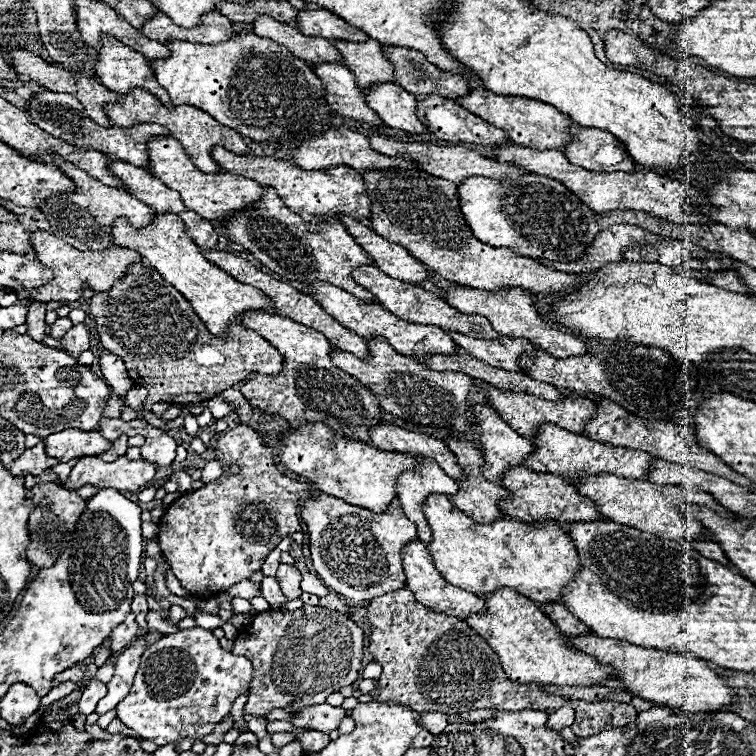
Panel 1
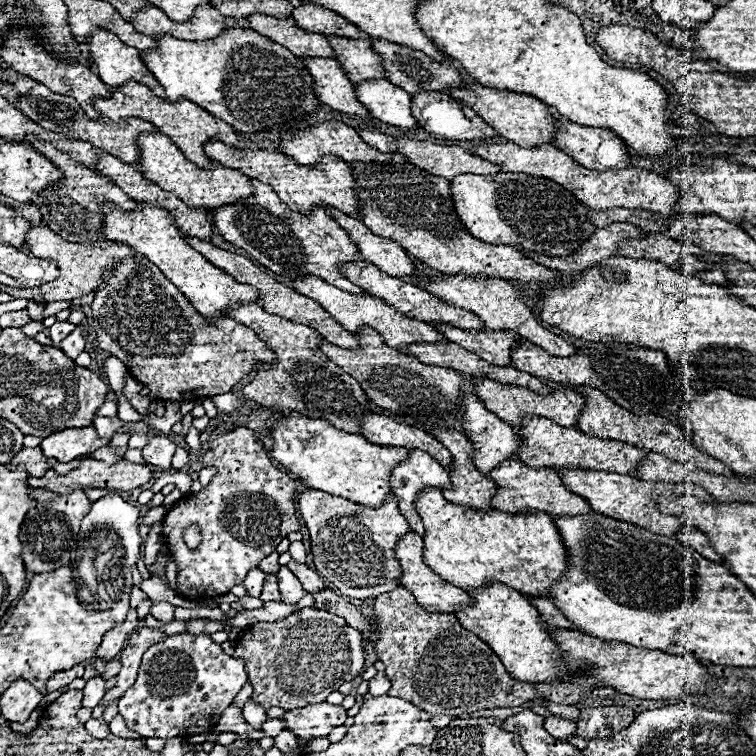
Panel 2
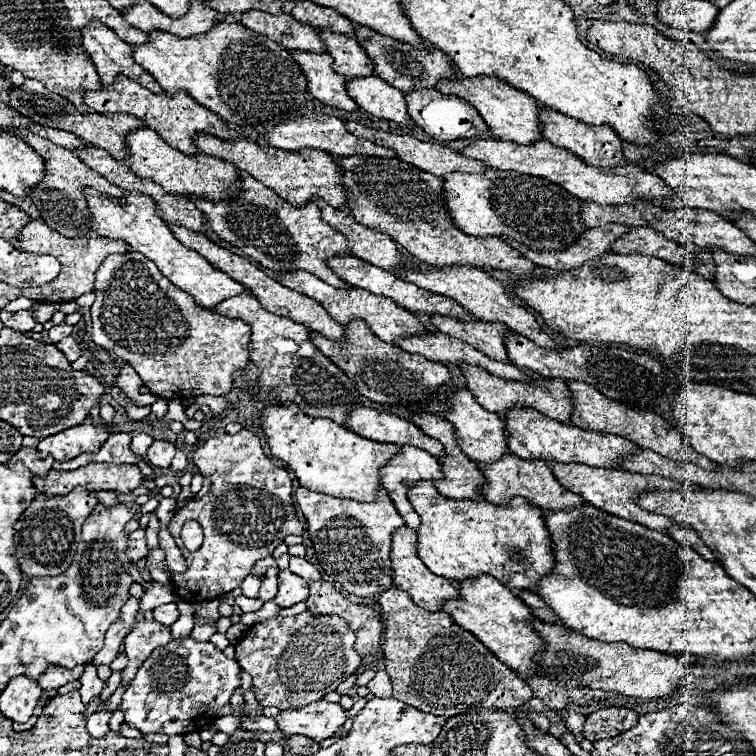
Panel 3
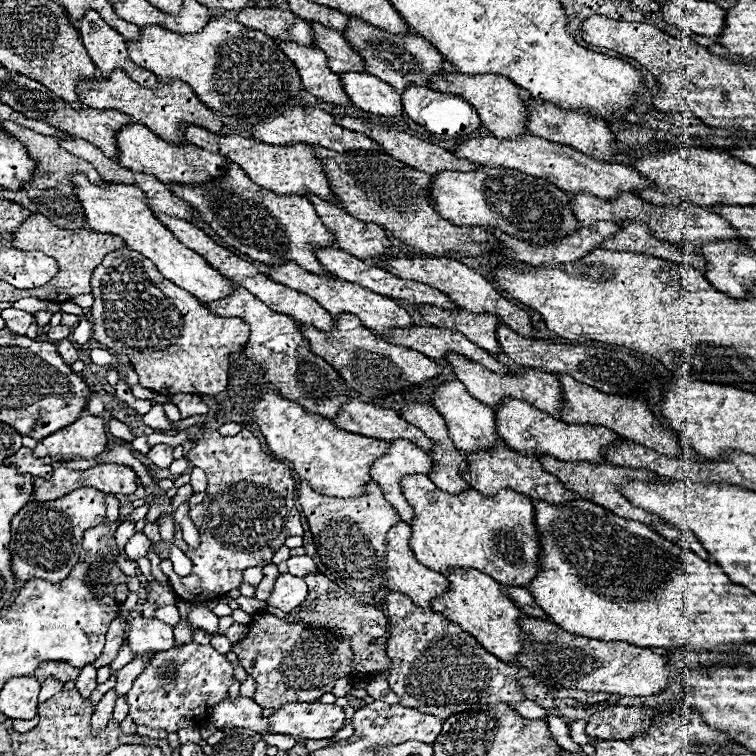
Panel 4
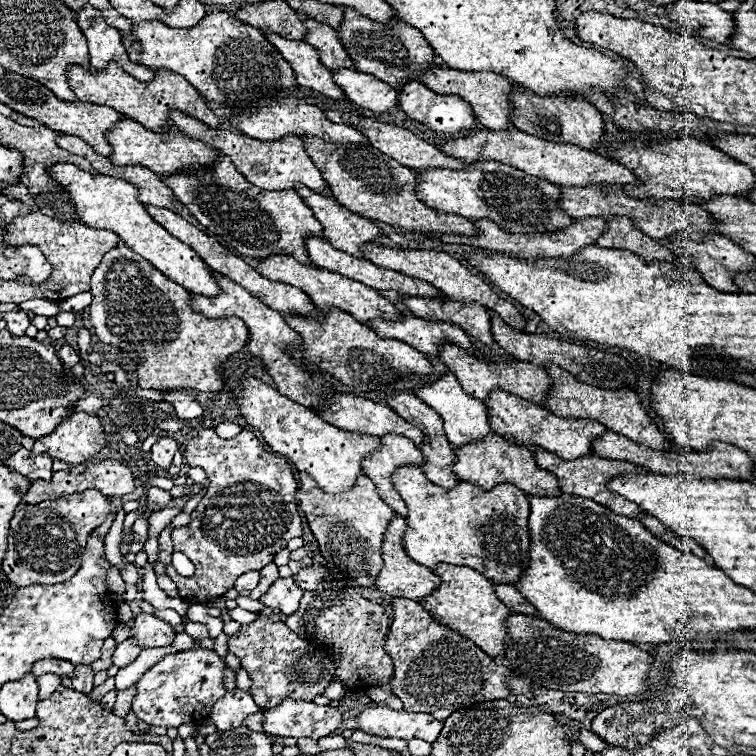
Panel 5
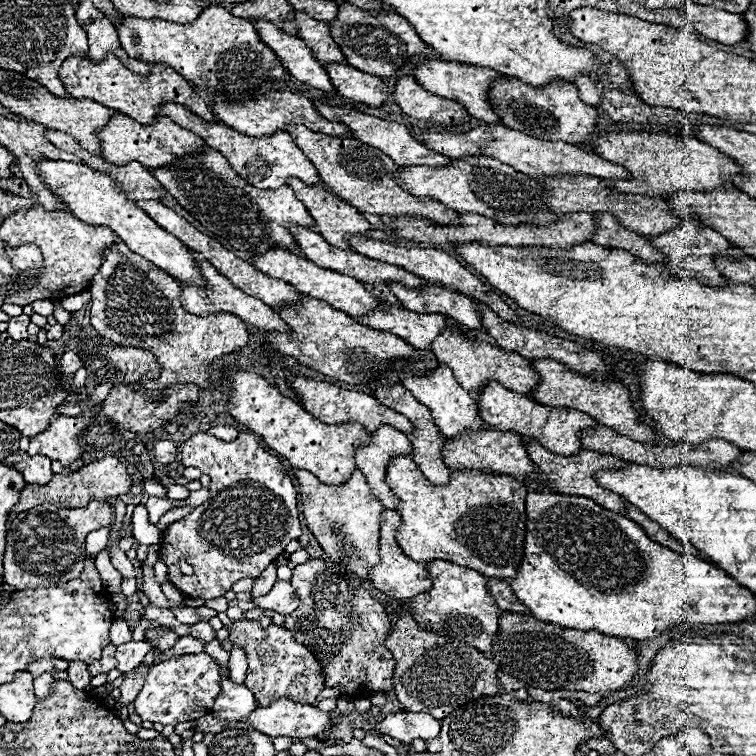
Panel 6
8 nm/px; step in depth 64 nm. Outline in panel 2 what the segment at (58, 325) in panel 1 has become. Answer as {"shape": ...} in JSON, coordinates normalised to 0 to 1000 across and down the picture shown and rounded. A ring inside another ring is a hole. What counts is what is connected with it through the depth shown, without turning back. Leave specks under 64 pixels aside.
{"shape":[[[74,426],[74,429],[63,437],[63,444],[66,444],[69,455],[77,455],[77,452],[85,450],[98,434],[101,434],[101,429],[93,429],[93,426]]]}

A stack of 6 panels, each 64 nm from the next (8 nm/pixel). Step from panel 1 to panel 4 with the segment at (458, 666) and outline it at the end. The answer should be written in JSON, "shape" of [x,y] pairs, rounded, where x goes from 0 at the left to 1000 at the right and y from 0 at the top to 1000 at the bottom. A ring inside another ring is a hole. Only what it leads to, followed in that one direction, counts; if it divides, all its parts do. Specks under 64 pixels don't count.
{"shape":[[[516,783],[508,796],[513,802],[511,868],[519,873],[513,902],[532,934],[561,939],[590,952],[632,931],[669,929],[683,934],[696,926],[680,897],[683,884],[646,865],[622,839],[608,833],[608,828],[571,807],[548,802],[540,788],[526,783]],[[759,952],[759,955],[754,958],[754,974],[757,974],[757,979],[765,981],[767,987],[788,987],[788,979],[775,971],[775,955],[772,955],[772,952]]]}

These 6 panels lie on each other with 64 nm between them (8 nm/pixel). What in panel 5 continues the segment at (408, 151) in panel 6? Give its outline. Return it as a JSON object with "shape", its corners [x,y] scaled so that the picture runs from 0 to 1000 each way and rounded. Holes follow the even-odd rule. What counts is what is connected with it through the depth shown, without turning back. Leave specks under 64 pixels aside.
{"shape":[[[429,146],[431,156],[444,161],[444,164],[460,164],[466,169],[471,169],[476,177],[481,177],[489,188],[489,193],[500,196],[503,201],[508,201],[511,206],[526,212],[532,220],[540,220],[540,222],[598,222],[598,225],[608,225],[614,222],[614,214],[598,209],[598,206],[590,206],[585,204],[582,198],[577,198],[577,193],[556,185],[553,180],[548,180],[542,172],[537,169],[529,169],[524,164],[513,164],[513,161],[503,161],[503,159],[495,159],[495,156],[484,156],[484,153],[474,153],[474,151],[466,151],[466,148],[447,148],[447,146]]]}

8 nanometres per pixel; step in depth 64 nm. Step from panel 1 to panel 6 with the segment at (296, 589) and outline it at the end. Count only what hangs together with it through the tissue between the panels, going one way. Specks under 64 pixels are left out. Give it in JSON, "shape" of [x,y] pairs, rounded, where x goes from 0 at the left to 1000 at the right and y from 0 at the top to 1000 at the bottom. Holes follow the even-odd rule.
{"shape":[[[368,767],[354,786],[336,791],[336,799],[347,807],[360,807],[378,815],[394,804],[394,786],[381,767]]]}

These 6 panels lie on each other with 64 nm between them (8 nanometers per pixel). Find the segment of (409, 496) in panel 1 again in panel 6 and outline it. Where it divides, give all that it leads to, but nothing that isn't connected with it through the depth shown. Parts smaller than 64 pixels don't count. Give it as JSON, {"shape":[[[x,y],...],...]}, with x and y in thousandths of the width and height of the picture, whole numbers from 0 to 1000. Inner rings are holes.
{"shape":[[[503,563],[503,569],[489,571],[487,590],[476,590],[468,601],[471,619],[481,627],[492,653],[519,675],[524,675],[524,656],[508,638],[508,624],[513,611],[529,601],[542,601],[542,582],[519,563]]]}

